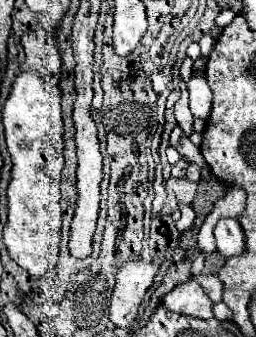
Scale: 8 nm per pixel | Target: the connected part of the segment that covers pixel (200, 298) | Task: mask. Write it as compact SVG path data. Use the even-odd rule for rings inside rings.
M193 280L177 284L167 296L163 296L163 306L175 314L195 316L203 320L213 318L213 302Z

